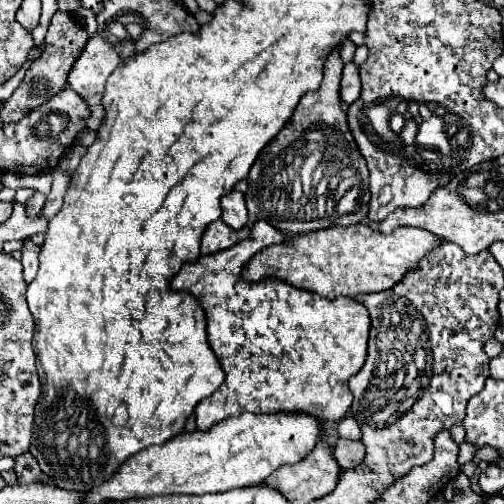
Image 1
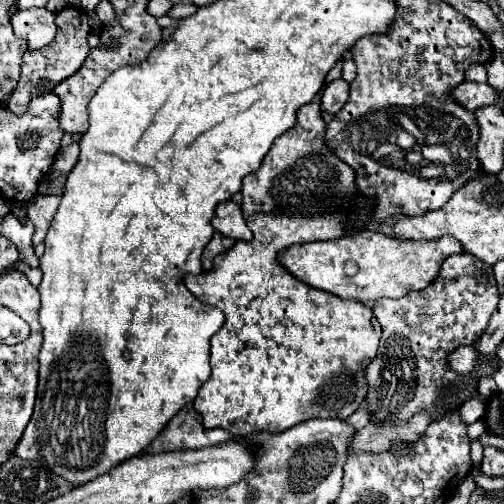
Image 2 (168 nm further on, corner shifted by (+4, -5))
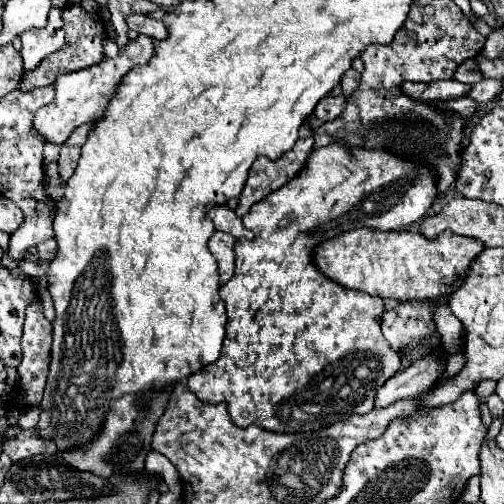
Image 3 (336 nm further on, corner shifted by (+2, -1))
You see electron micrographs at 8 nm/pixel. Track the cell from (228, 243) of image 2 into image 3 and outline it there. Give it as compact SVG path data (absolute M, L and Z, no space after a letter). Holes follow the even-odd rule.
M214 232L214 236L208 242L212 256L218 260L220 284L226 284L234 276L234 244L236 238L224 232Z

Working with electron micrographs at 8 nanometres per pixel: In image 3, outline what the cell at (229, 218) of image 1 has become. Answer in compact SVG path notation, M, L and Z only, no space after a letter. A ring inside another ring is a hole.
M214 206L208 212L208 218L214 222L216 230L228 232L234 238L254 238L254 232L250 232L248 228L244 228L242 220L234 214L234 210L230 210L226 206Z

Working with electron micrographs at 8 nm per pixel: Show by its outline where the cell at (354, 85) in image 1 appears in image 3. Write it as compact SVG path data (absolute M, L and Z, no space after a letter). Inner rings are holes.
M326 96L322 102L318 102L314 114L318 116L318 120L330 122L330 120L336 120L342 114L344 106L346 106L344 96Z

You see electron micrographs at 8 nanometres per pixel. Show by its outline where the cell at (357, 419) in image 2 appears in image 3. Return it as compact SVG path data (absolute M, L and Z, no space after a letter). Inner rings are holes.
M420 358L414 364L410 364L406 370L400 370L394 378L390 378L376 394L376 408L390 406L398 398L406 398L418 392L424 392L442 372L444 372L442 360L436 362L436 358Z

